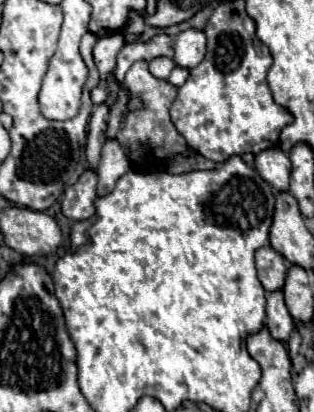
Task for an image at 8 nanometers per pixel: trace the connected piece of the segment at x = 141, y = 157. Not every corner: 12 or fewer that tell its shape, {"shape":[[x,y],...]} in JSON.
{"shape":[[136,62],[124,86],[142,100],[116,140],[132,170],[182,174],[216,162],[170,122],[178,88]]}

